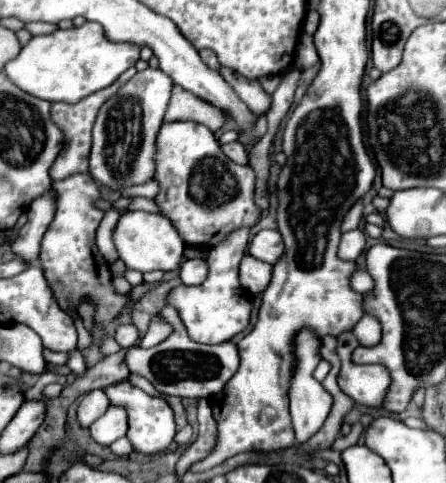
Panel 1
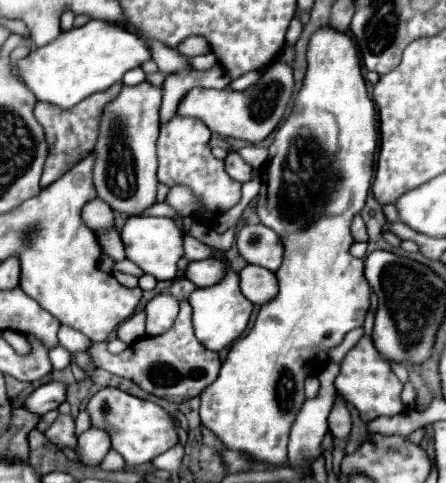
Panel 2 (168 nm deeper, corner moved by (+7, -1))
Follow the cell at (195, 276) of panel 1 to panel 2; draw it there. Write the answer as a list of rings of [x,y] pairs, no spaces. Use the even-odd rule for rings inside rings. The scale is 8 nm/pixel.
[[[208,258],[208,260],[190,262],[190,266],[186,270],[186,278],[192,280],[196,286],[204,288],[204,286],[218,284],[226,272],[228,272],[228,264],[224,264],[224,260]]]

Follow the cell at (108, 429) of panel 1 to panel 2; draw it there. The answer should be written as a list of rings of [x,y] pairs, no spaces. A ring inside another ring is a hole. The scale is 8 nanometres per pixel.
[[[90,428],[84,432],[84,436],[78,438],[76,456],[78,456],[78,462],[84,466],[98,466],[108,454],[108,450],[110,450],[108,434]]]

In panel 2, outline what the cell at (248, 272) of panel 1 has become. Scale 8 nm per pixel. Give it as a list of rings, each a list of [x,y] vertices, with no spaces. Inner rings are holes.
[[[248,264],[242,272],[240,272],[240,288],[242,294],[252,302],[252,304],[266,304],[272,298],[276,298],[278,294],[278,280],[276,274],[260,268],[260,266],[252,266]]]

